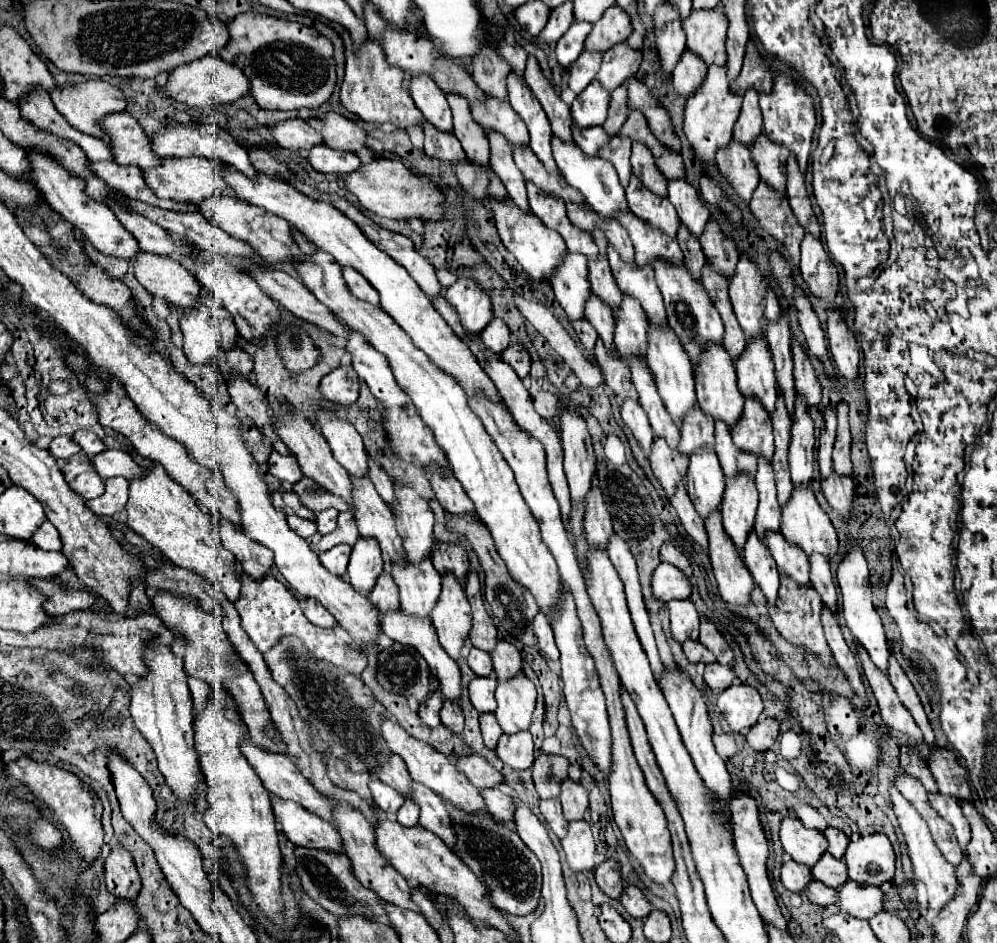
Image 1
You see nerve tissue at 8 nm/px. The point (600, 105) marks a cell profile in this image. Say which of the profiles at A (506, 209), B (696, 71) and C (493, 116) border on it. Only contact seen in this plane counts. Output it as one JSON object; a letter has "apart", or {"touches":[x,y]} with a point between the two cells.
{"A":"apart","B":"apart","C":"apart"}

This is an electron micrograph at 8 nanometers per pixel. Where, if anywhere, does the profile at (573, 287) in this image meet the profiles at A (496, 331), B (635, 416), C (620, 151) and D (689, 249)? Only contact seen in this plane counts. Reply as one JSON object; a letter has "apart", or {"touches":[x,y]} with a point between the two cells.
{"A":"apart","B":"apart","C":"apart","D":"apart"}

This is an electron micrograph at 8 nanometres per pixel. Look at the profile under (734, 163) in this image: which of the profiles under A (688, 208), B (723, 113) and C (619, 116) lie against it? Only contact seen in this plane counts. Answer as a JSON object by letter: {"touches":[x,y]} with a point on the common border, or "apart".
{"A":"apart","B":{"touches":[719,148]},"C":"apart"}

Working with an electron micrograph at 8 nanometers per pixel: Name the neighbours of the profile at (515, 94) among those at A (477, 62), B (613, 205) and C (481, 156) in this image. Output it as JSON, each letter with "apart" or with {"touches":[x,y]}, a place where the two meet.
{"A":{"touches":[506,84]},"B":{"touches":[552,153]},"C":"apart"}

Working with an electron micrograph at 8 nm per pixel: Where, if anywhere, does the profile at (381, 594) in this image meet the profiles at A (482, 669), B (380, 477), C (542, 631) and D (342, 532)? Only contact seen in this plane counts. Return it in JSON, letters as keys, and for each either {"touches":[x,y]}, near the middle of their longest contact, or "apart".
{"A":"apart","B":"apart","C":"apart","D":"apart"}

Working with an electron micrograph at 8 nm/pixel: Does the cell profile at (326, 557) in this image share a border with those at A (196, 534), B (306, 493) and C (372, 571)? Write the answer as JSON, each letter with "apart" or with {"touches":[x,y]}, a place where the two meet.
{"A":"apart","B":"apart","C":{"touches":[348,560]}}

